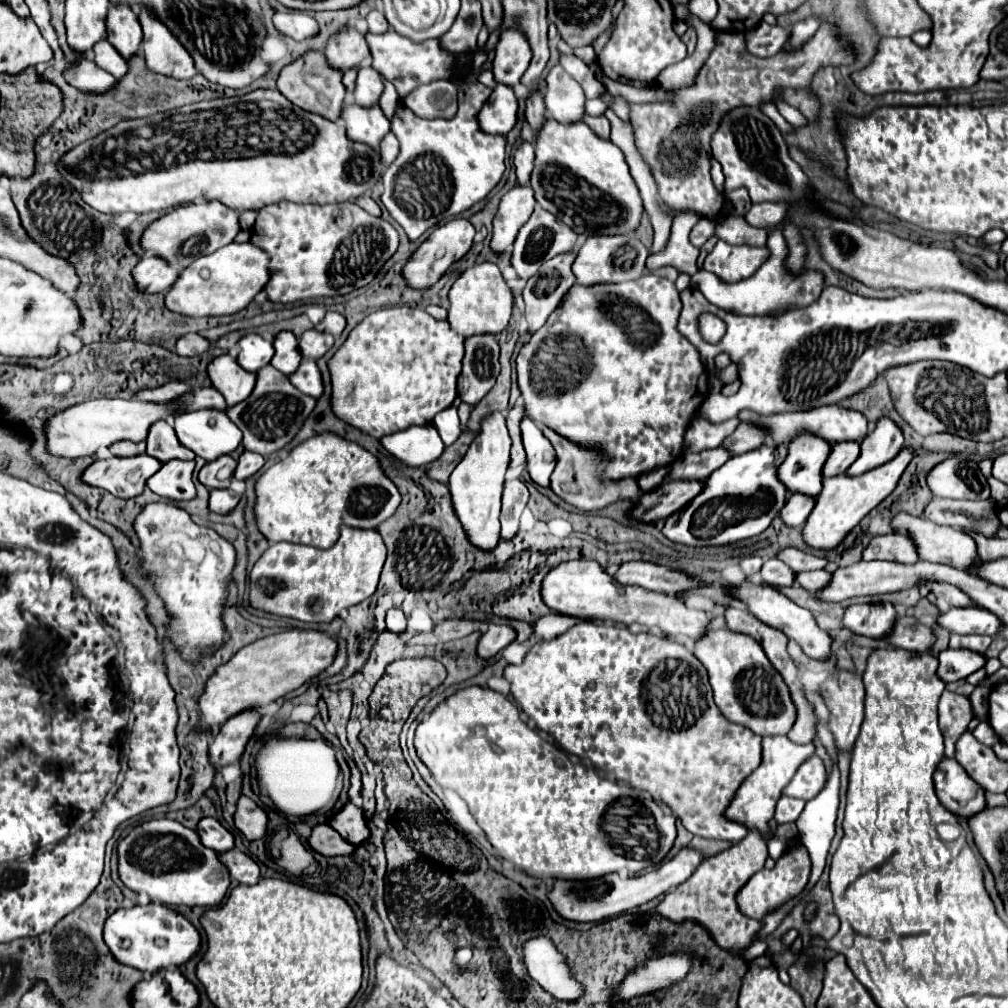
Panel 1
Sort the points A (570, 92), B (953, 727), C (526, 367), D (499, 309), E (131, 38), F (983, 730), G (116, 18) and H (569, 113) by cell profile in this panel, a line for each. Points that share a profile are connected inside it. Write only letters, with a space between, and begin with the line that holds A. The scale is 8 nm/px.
A H
B
C
D
E G
F

